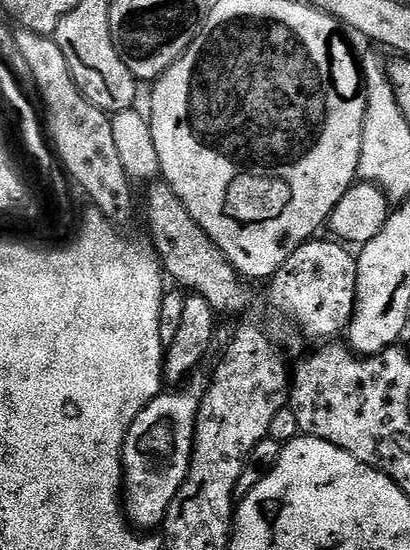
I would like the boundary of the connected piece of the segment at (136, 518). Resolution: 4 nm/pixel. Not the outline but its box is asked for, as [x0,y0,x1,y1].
[121,372,210,529]

